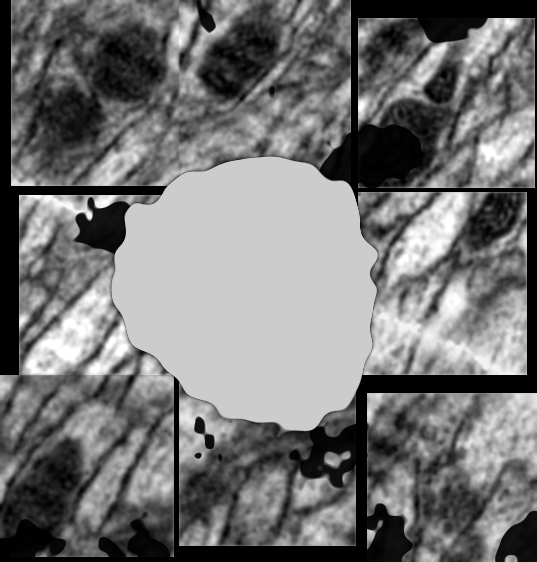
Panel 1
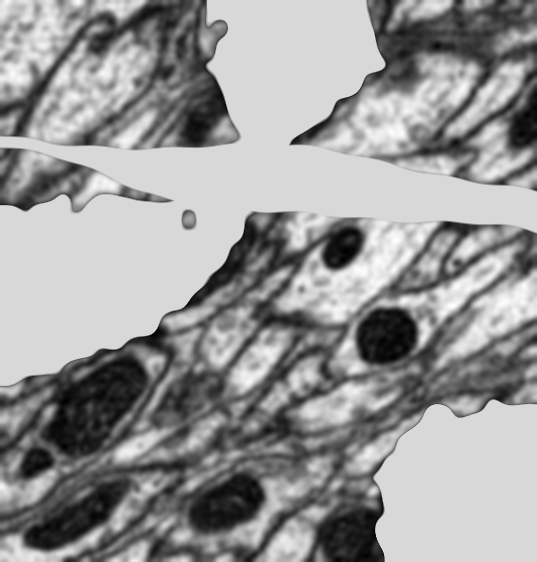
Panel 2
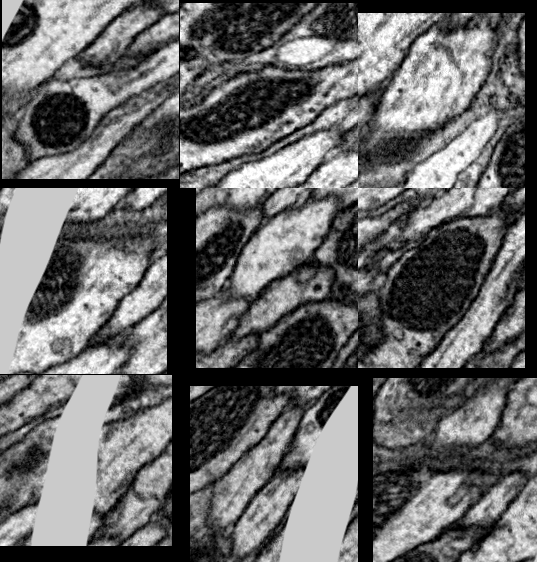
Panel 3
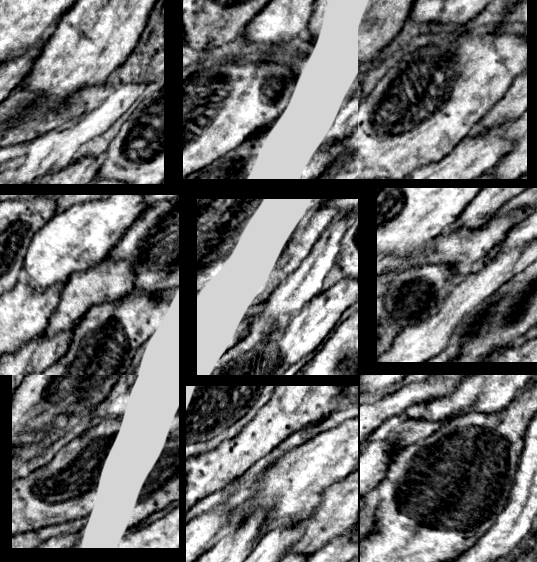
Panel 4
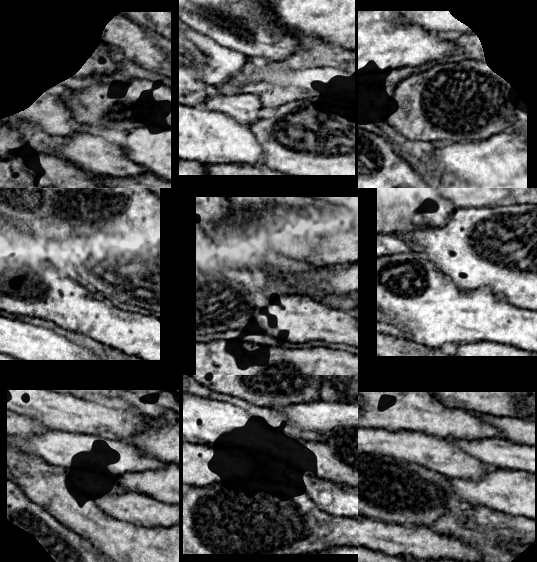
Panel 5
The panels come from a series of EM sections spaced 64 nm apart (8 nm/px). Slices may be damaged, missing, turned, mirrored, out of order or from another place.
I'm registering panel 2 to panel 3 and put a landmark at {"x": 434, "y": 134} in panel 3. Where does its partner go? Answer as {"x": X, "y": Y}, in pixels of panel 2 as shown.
{"x": 109, "y": 116}

